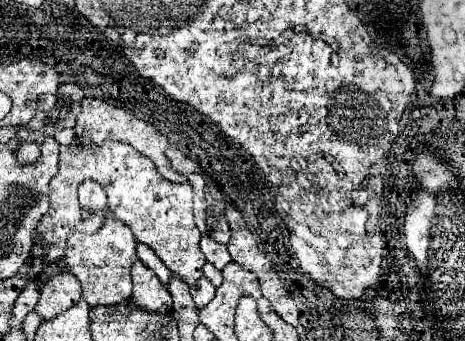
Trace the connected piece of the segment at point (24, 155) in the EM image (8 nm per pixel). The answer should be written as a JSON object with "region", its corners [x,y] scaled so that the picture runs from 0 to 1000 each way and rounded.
{"region":[[[49,422],[37,446],[37,469],[41,475],[71,475],[84,463],[84,428],[80,422]]]}

